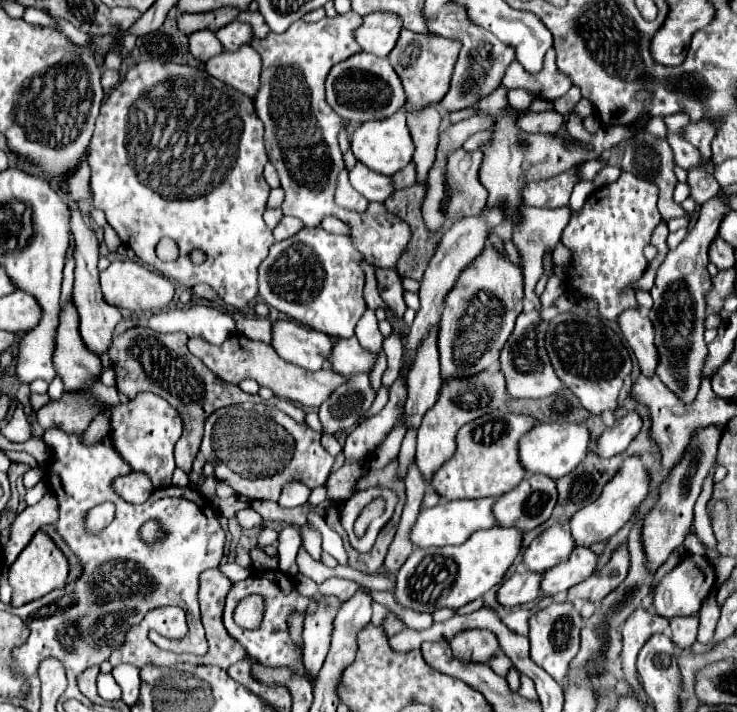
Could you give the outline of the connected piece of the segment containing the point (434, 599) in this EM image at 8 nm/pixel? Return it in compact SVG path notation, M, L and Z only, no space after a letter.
M491 527L473 533L463 545L449 545L443 549L415 549L397 573L395 599L401 607L419 613L433 613L445 607L459 609L501 583L505 571L517 557L519 547L519 529Z

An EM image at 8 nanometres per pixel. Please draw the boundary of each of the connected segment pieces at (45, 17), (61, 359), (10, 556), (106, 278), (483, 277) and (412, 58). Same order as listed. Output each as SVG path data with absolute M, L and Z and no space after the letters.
M34 7L27 8L24 12L23 19L31 24L40 25L42 27L51 27L59 32L62 32L61 28L55 21L44 11L35 9Z
M67 301L61 311L61 323L57 329L55 371L65 383L65 391L79 391L91 383L101 371L101 361L81 339L79 315L73 301Z
M45 493L45 497L37 505L25 507L25 511L21 511L9 527L9 541L3 547L5 563L11 565L21 553L21 549L31 541L35 531L39 531L43 525L57 523L57 519L59 503L53 493Z
M121 259L113 261L105 271L101 271L101 291L109 305L119 307L119 309L129 309L129 311L163 309L171 303L171 299L175 295L175 287L173 287L171 279L147 269L141 263L121 261Z
M493 247L477 257L475 265L465 269L451 293L445 297L445 311L439 323L439 357L441 357L441 375L447 377L469 377L483 369L495 369L501 349L513 333L517 315L523 311L523 273L517 265L501 257Z
M401 29L401 35L397 39L397 45L387 55L391 61L391 67L399 75L403 89L405 89L405 111L419 111L427 105L437 105L451 83L453 67L459 53L459 41L437 37L437 35L419 35L409 29Z

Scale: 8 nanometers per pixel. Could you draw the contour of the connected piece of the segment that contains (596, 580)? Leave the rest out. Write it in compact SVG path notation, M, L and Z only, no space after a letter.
M621 543L611 559L607 561L607 565L593 573L589 579L585 579L583 583L575 585L569 591L569 599L567 601L575 601L575 599L591 599L591 601L601 601L605 595L609 595L619 583L623 583L623 579L627 577L627 569L629 569L629 551L627 545Z

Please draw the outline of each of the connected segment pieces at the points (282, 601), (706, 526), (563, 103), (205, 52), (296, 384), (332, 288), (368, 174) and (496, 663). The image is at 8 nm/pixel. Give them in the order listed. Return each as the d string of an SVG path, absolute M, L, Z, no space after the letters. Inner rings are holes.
M253 571L245 581L239 581L239 583L233 583L231 585L231 591L227 593L227 603L225 603L225 611L223 611L223 625L227 629L227 633L239 641L247 655L251 659L255 659L257 663L265 665L265 667L281 667L281 665L289 665L307 677L305 669L303 669L303 663L301 663L301 653L297 651L297 647L293 647L291 643L291 637L287 633L287 617L291 611L297 611L297 613L303 613L307 609L307 601L309 597L301 597L297 591L295 591L295 583L289 575L283 575L281 571ZM249 595L261 595L263 601L265 601L265 615L263 615L263 623L257 627L257 629L243 629L239 625L235 625L233 621L233 609L237 607L237 603Z
M711 469L711 473L707 475L707 479L705 479L705 483L703 483L703 491L701 491L701 495L699 495L699 499L697 499L697 503L695 503L695 523L693 523L693 527L695 527L695 531L697 531L697 535L699 535L699 539L707 545L707 549L709 549L709 553L707 553L707 557L709 557L709 561L711 563L715 563L715 559L717 559L717 551L715 551L715 537L713 537L713 531L711 531L711 523L709 523L709 513L707 513L707 501L709 501L709 497L711 497L711 489L713 489L713 471L715 469Z
M571 87L571 89L567 91L565 97L559 97L557 101L553 101L553 107L555 107L557 113L561 113L561 115L569 115L569 113L573 111L573 107L579 103L579 99L581 99L579 89Z
M203 29L203 31L195 31L189 35L189 51L195 59L205 63L209 57L221 53L223 47L219 45L219 39L215 37L215 33Z
M231 335L221 345L213 345L201 337L189 339L189 351L199 357L221 381L237 385L243 379L255 379L261 387L269 387L277 397L289 399L293 403L299 403L303 407L319 407L335 387L339 387L345 377L331 371L331 369L319 369L319 371L307 371L297 365L291 365L277 357L277 353L271 349L271 345L249 339L245 335Z
M305 227L295 237L275 243L265 257L265 261L259 265L259 297L275 307L281 313L287 313L291 319L321 331L331 337L349 338L355 333L357 321L363 317L367 305L363 299L363 271L359 267L359 261L363 257L355 253L355 247L351 245L347 235L333 235L323 231L321 227Z
M357 163L349 171L349 179L353 187L367 199L367 201L379 201L385 203L395 193L393 177L385 177L381 173L375 173L373 169L367 169L363 163Z
M501 653L499 657L495 657L495 659L489 663L489 667L491 667L497 675L507 677L507 673L509 673L509 669L511 669L513 665L511 665L511 659L509 659L505 653Z

